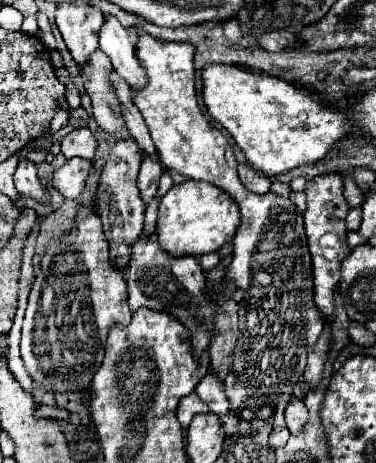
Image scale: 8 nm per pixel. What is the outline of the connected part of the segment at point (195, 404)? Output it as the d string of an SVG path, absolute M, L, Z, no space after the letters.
M191 393L191 395L187 395L187 397L183 397L183 399L179 401L177 419L179 419L179 423L181 423L183 429L187 429L189 423L191 423L191 419L193 419L195 415L199 415L199 413L209 413L209 407L207 407L205 401L199 399L197 393Z

